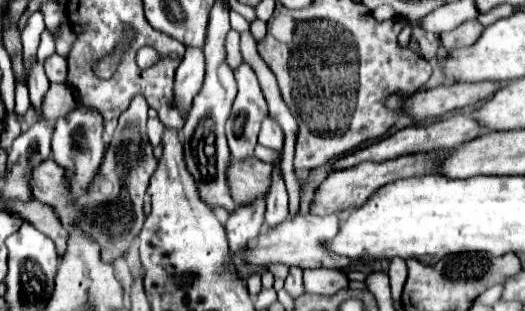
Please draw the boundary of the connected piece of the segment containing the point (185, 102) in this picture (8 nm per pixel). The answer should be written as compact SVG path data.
M186 49L186 55L176 69L174 81L174 101L180 113L188 113L192 107L192 99L200 93L204 81L204 53L200 49Z

